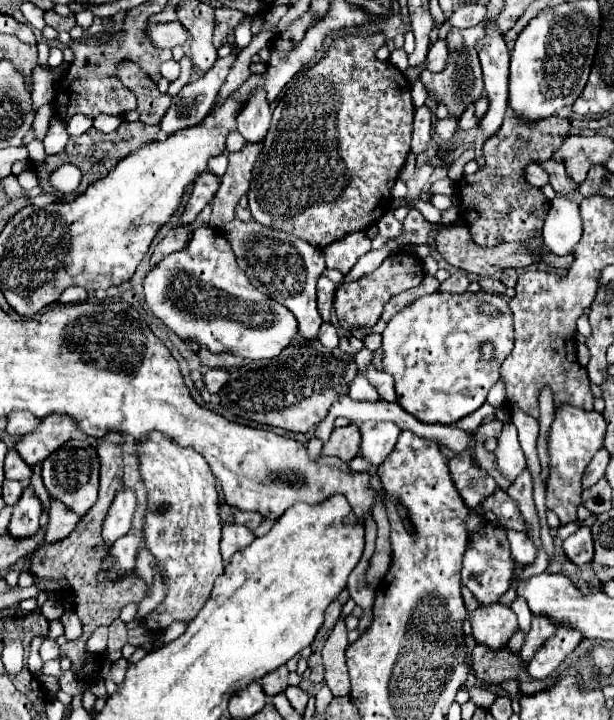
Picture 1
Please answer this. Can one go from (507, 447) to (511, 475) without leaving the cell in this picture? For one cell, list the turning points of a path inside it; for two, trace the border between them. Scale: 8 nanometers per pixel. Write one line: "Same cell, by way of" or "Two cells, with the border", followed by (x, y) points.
Same cell, by way of (509, 461)

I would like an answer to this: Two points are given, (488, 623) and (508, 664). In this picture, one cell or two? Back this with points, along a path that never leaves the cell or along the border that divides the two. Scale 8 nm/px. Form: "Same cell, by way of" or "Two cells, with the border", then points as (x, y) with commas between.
Two cells, with the border (476, 643), (487, 645), (487, 648), (490, 648), (491, 650), (498, 650), (501, 648), (505, 648), (505, 646), (509, 645)

